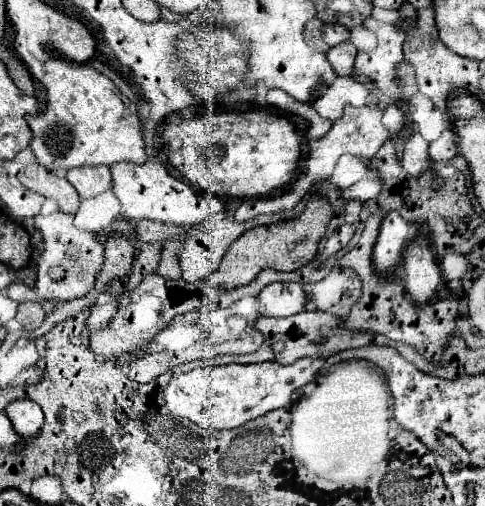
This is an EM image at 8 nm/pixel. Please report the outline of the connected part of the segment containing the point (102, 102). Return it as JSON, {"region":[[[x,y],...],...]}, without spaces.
{"region":[[[54,58],[52,80],[44,82],[44,86],[48,92],[48,108],[38,116],[28,114],[25,118],[32,130],[30,148],[50,172],[78,166],[110,166],[116,162],[142,164],[146,160],[136,104],[110,78],[86,64]]]}

